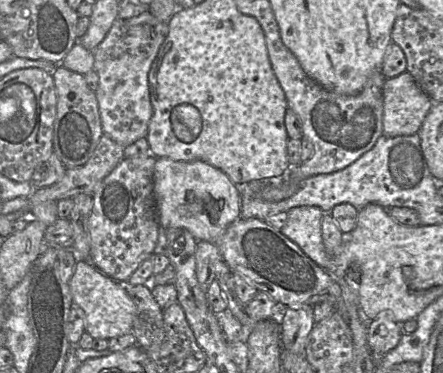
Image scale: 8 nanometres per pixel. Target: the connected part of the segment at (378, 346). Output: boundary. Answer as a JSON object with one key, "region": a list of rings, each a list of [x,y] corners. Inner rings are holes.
{"region":[[[380,316],[369,322],[367,343],[376,357],[382,357],[400,342],[402,328],[392,318]]]}

